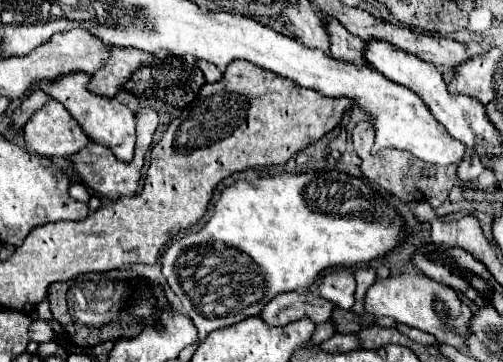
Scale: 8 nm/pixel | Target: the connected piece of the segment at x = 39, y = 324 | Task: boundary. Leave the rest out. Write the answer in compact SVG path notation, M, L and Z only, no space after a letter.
M34 321L30 325L30 341L36 343L44 343L44 341L54 341L54 331L50 329L50 325L46 321Z

